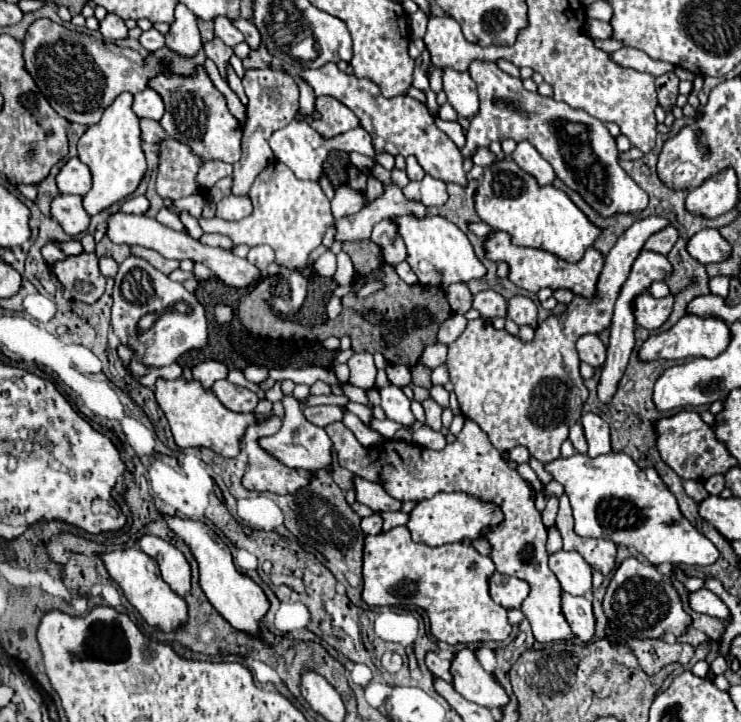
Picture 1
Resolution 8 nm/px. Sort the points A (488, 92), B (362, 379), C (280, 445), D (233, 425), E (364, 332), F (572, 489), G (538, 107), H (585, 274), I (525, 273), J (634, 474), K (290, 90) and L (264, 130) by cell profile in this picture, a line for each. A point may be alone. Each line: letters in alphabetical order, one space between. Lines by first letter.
A G
B
C
D
E
F J
H I
K L

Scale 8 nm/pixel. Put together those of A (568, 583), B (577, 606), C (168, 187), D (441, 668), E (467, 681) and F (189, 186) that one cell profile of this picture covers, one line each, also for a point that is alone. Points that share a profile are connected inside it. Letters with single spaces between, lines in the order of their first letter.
A
B
C F
D
E

